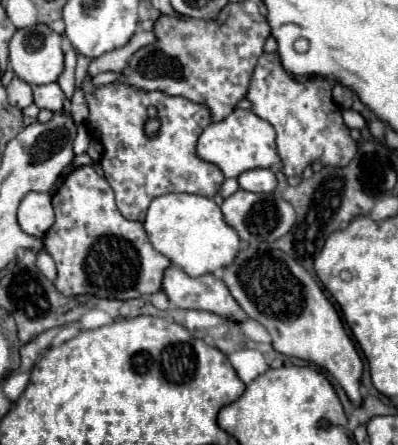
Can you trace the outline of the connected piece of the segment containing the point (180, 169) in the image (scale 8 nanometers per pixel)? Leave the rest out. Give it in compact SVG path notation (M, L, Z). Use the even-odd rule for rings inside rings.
M85 78L83 92L89 102L87 130L103 144L101 166L107 182L115 190L117 208L127 220L143 222L151 198L161 194L189 192L211 198L219 192L225 176L217 166L195 156L197 138L203 128L211 124L205 106L193 104L185 98L171 98L163 92L139 92L123 82L93 88L91 78ZM151 104L157 108L157 120L161 122L153 138L145 134L149 120L147 108Z

